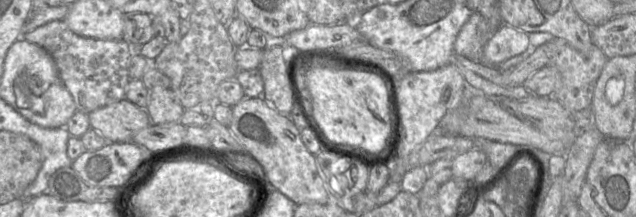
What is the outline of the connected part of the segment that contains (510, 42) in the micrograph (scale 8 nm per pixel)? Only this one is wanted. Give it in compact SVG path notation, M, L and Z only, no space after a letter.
M502 24L485 42L481 62L498 66L503 61L530 50L528 33Z

